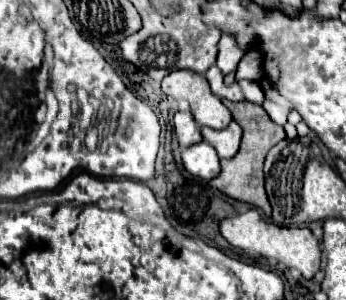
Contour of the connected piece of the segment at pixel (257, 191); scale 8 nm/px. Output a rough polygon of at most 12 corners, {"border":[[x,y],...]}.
{"border":[[225,100],[245,134],[211,188],[271,214],[263,160],[285,130],[263,106]]}

